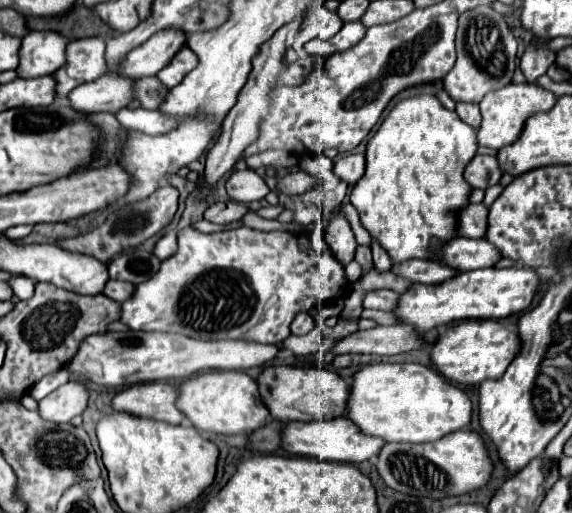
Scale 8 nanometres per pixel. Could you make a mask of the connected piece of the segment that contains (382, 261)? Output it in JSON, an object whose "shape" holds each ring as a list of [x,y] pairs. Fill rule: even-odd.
{"shape":[[[372,238],[371,252],[376,269],[378,271],[389,271],[392,265],[391,258],[375,238]]]}

